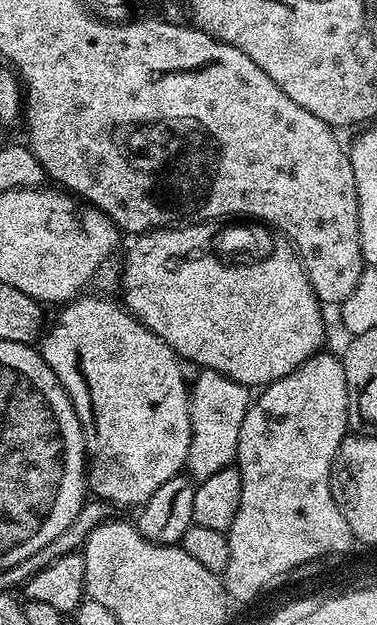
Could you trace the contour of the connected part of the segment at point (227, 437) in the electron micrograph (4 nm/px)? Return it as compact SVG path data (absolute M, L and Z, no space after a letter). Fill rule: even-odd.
M203 368L190 387L190 443L187 474L200 482L229 468L237 458L240 426L252 400L249 388L211 369Z

